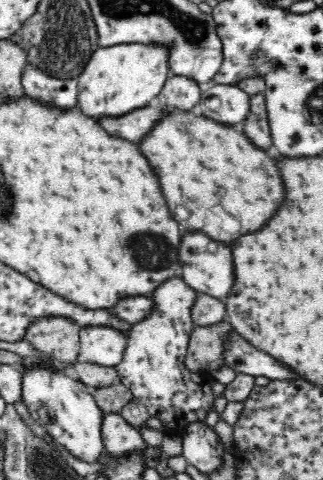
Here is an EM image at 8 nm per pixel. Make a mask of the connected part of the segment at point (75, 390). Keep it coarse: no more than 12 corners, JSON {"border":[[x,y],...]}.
{"border":[[23,369],[32,420],[75,459],[107,457],[106,414],[81,381]]}

